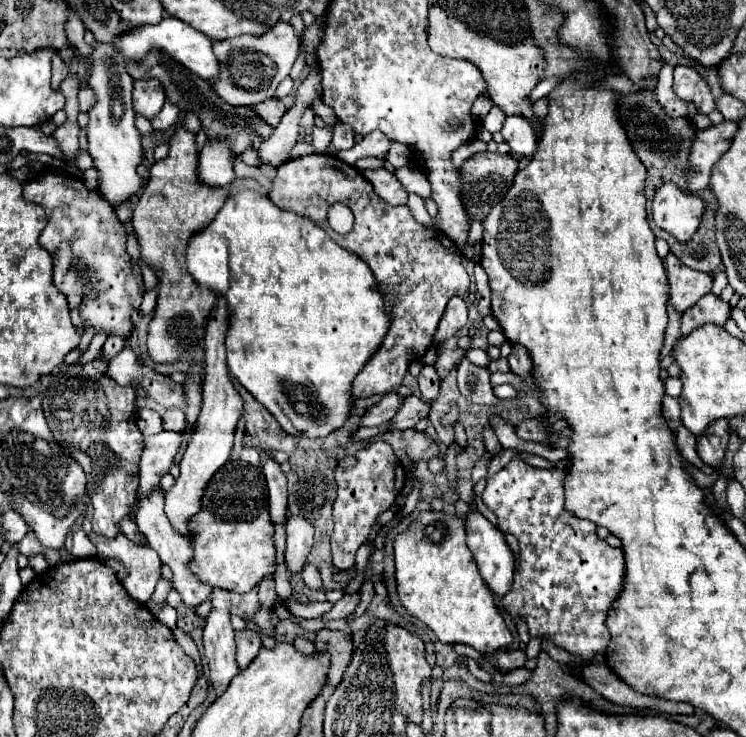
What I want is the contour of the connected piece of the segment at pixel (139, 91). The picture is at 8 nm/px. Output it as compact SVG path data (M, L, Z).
M135 80L133 90L133 108L137 114L145 116L147 120L155 118L165 104L165 94L161 82L155 80Z

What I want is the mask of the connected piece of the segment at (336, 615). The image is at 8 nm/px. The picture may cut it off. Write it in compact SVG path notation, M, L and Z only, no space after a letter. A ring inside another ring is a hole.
M357 594L343 596L329 612L325 612L325 614L321 616L321 620L341 620L341 618L347 618L347 616L355 610L357 602L359 602L359 596L357 596Z

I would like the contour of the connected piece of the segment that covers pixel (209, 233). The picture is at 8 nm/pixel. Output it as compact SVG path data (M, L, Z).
M243 190L239 194L227 196L223 208L217 212L217 216L211 220L211 224L207 224L203 230L195 232L189 238L187 270L201 288L213 290L215 294L219 294L227 300L229 328L227 328L225 346L227 346L229 372L231 372L231 376L235 376L239 380L241 386L245 386L275 416L279 426L289 434L305 434L305 436L311 436L311 438L313 436L327 436L329 432L341 428L347 414L349 414L349 404L353 400L351 382L353 382L355 374L363 368L367 358L371 358L371 354L381 346L383 336L387 332L387 326L391 322L391 316L385 312L383 296L377 290L375 276L371 274L369 266L361 258L351 254L349 250L341 248L335 240L331 240L321 230L321 226L315 224L313 220L309 220L305 216L299 216L297 212L289 212L289 210L283 210L283 208L275 206L267 196L261 196L255 190Z

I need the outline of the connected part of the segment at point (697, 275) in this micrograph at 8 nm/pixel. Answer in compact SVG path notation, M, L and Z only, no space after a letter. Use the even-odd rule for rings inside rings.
M671 252L665 258L665 268L669 278L669 298L677 312L685 312L701 296L711 292L713 276L707 272L699 272L683 266Z

